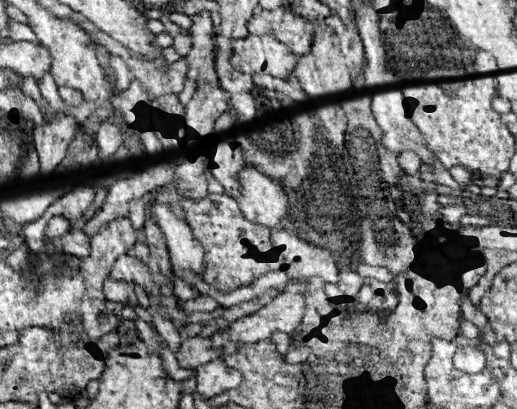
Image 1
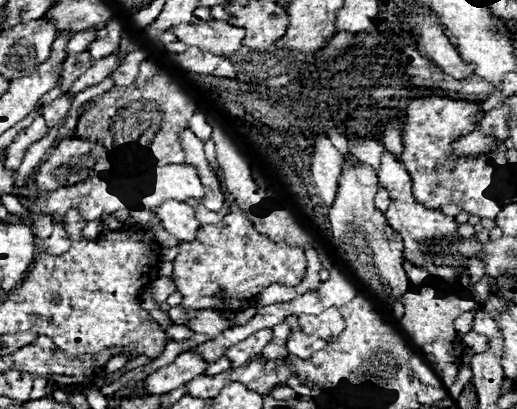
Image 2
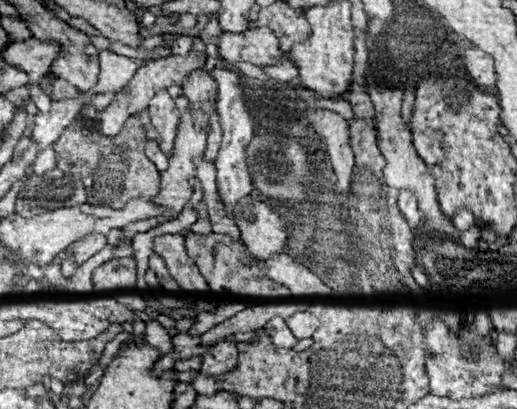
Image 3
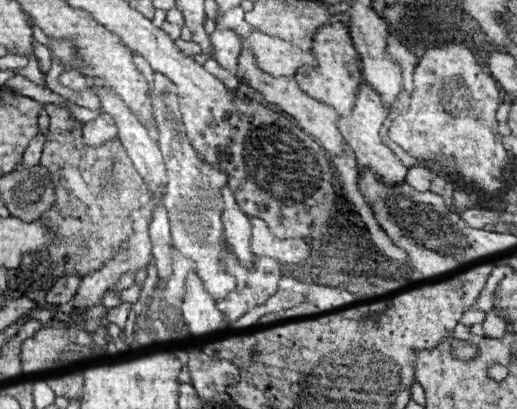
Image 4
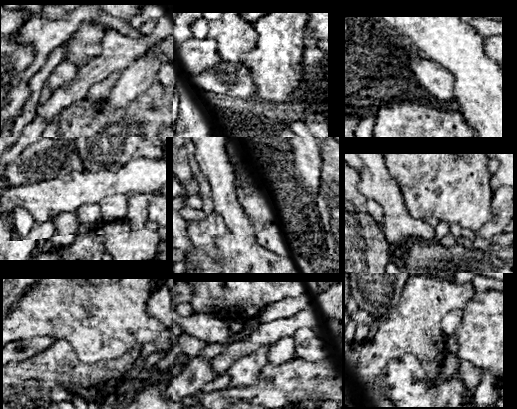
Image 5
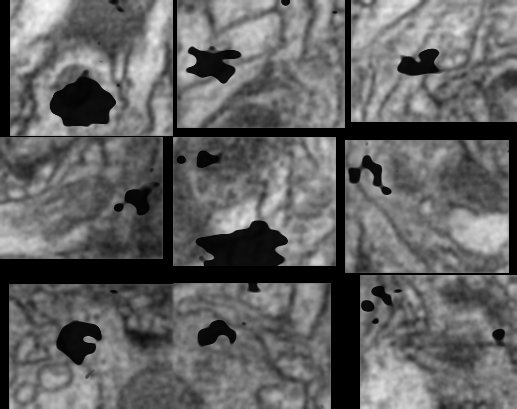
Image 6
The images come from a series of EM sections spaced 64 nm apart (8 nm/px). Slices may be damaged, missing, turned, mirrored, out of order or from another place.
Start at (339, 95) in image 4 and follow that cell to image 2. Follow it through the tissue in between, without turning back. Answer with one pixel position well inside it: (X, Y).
(312, 14)

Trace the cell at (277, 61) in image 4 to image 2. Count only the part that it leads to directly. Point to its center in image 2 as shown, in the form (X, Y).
(213, 35)

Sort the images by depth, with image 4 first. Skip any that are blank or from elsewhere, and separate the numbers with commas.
4, 6, 1, 3, 5, 2

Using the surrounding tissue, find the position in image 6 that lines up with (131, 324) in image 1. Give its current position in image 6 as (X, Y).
(397, 340)

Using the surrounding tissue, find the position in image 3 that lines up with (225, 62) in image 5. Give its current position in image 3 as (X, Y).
(275, 48)

